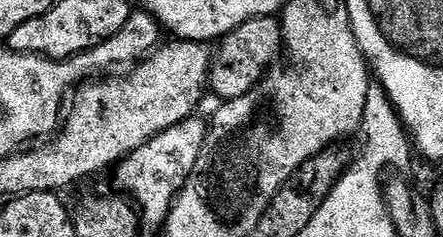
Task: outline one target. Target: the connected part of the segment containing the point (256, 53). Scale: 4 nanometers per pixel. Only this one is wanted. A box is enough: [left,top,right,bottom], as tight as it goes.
[209,17,283,100]

